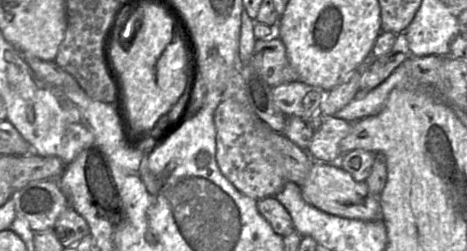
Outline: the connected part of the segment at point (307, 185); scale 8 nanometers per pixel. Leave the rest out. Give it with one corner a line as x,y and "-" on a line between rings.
314,162
309,176
300,187
302,198
319,210
343,218
362,221
383,221
379,196
373,195
366,182
357,182
352,176
340,168
325,162

